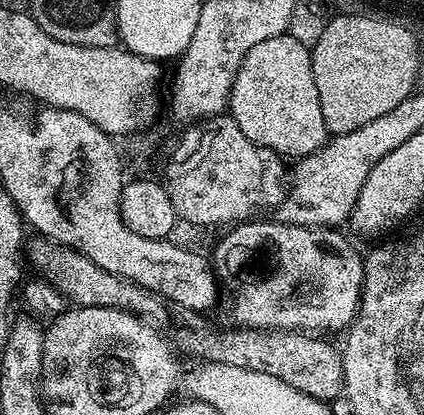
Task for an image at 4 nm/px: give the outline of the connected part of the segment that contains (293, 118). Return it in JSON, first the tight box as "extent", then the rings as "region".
{"extent":[227,32,330,159],"region":[[[286,32],[274,39],[262,39],[262,43],[246,51],[246,59],[242,59],[238,75],[232,84],[227,107],[232,121],[238,123],[238,131],[242,131],[242,135],[246,135],[250,143],[274,151],[285,159],[299,159],[310,155],[330,139],[328,128],[322,119],[322,105],[318,103],[318,87],[314,87],[311,48],[292,36],[291,32]]]}

